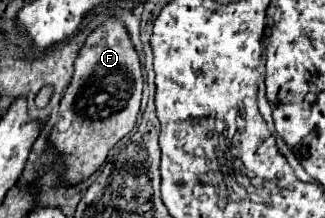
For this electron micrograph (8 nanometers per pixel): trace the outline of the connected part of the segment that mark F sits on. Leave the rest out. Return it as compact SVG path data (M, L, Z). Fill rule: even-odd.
M106 20L96 28L74 64L74 78L66 88L58 118L50 134L50 152L66 158L66 182L78 184L104 164L110 148L136 124L142 98L142 66L122 22Z

